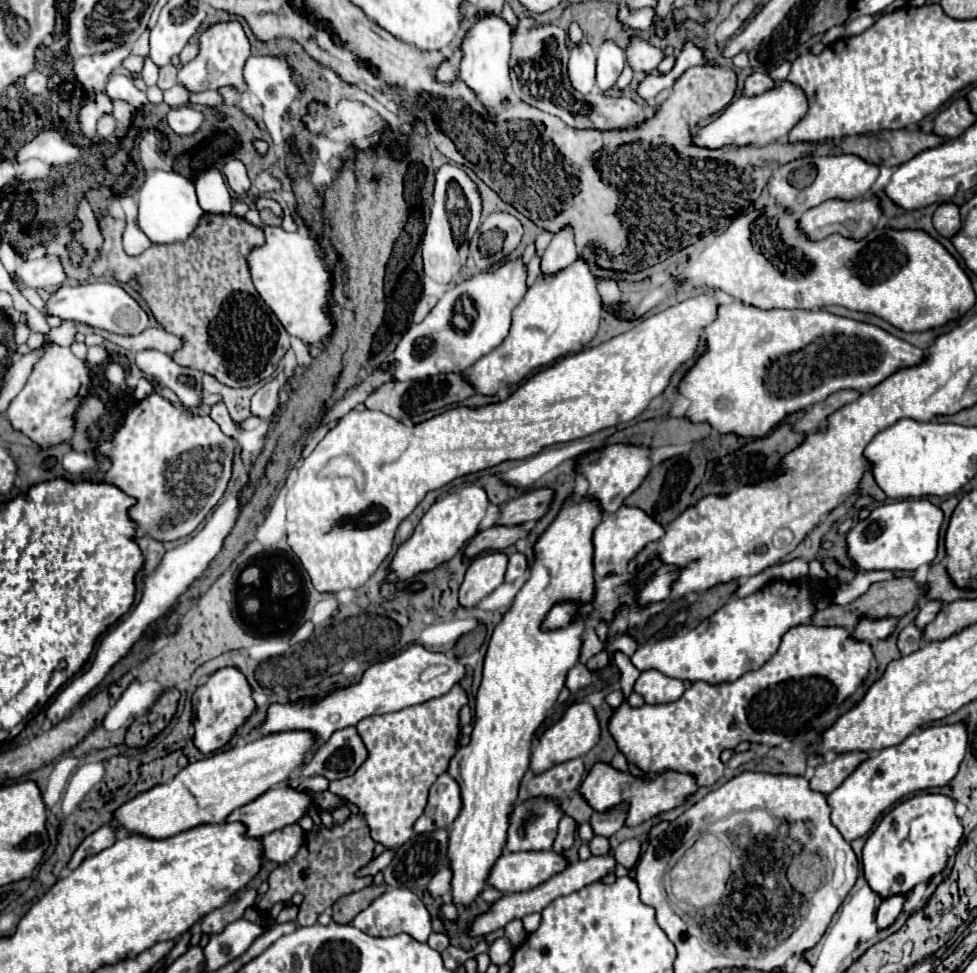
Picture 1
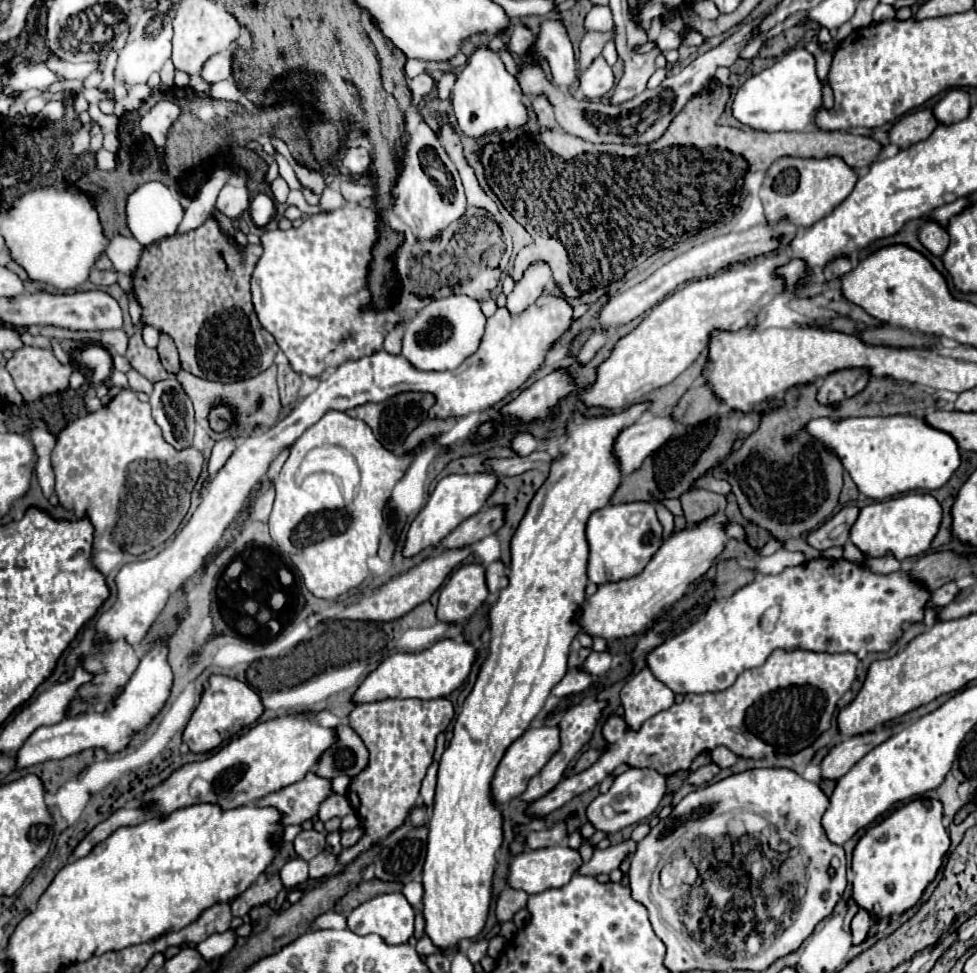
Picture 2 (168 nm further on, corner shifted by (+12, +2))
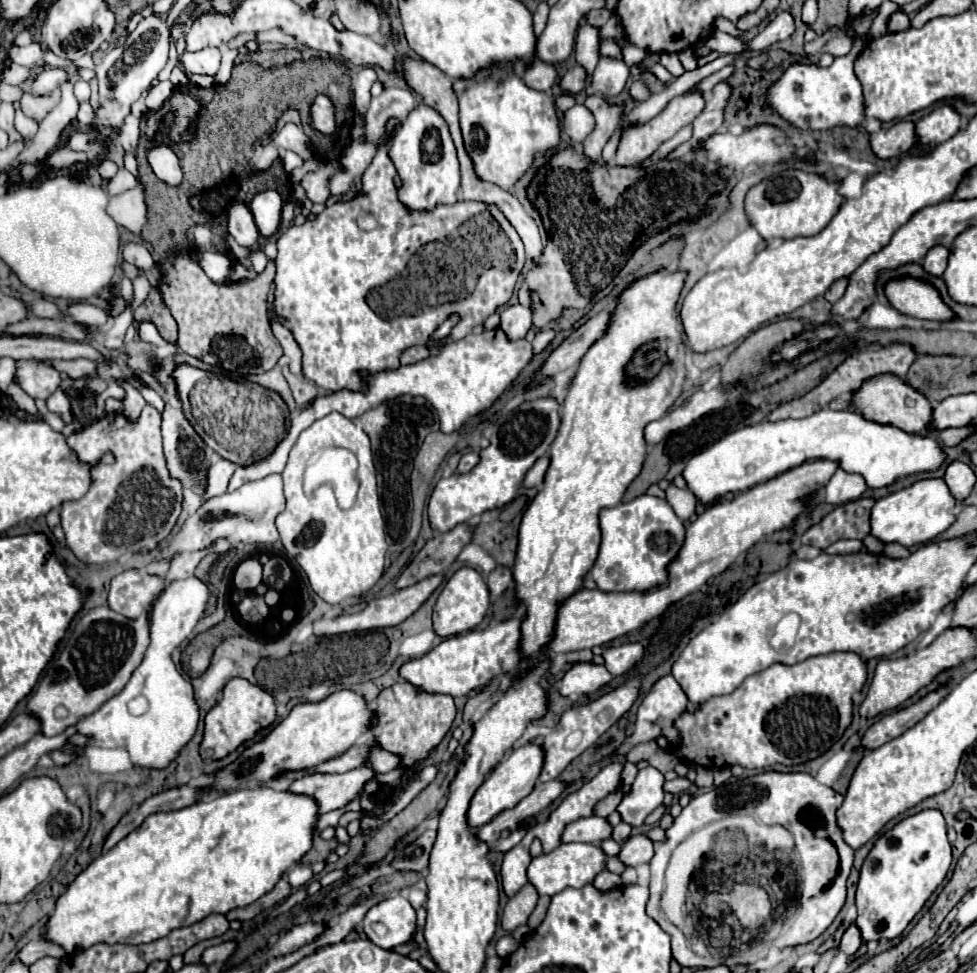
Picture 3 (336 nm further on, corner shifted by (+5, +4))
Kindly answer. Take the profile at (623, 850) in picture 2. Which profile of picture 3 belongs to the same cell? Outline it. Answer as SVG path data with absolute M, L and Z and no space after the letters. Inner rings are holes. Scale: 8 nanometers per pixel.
M646 835L628 837L626 843L622 845L622 851L620 851L618 857L622 859L622 863L626 863L630 867L636 867L636 865L642 865L642 863L650 863L650 859L654 855L652 845L654 843Z

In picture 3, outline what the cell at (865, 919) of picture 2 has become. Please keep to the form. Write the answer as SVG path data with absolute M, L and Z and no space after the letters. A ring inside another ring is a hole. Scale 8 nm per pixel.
M850 925L850 927L844 931L844 935L842 935L842 939L840 939L838 949L840 949L840 951L844 951L846 955L854 955L854 953L858 951L860 943L862 943L862 939L860 939L858 927L856 927L856 925Z

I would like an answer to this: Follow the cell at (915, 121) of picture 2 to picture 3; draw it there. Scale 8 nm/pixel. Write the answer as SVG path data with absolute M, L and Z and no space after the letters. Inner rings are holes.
M912 121L894 123L888 129L880 129L878 133L870 133L870 147L876 157L890 159L898 155L906 155L918 143L914 135Z

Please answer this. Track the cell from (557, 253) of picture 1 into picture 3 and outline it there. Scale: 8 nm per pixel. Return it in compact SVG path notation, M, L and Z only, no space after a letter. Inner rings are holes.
M510 305L500 313L500 325L498 325L508 341L524 339L528 329L532 327L532 313L528 307L522 305Z

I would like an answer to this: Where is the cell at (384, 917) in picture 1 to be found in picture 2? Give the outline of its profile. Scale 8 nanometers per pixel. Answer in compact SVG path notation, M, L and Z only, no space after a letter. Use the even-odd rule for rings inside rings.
M385 893L361 903L347 917L347 927L357 935L377 933L387 943L399 945L413 937L415 911L403 893Z

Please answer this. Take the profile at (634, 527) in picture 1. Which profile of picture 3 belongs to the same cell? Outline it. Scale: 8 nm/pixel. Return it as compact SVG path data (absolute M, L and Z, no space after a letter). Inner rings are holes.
M640 495L628 503L602 509L602 543L590 575L600 591L650 591L668 581L668 565L676 559L686 527L666 499Z

